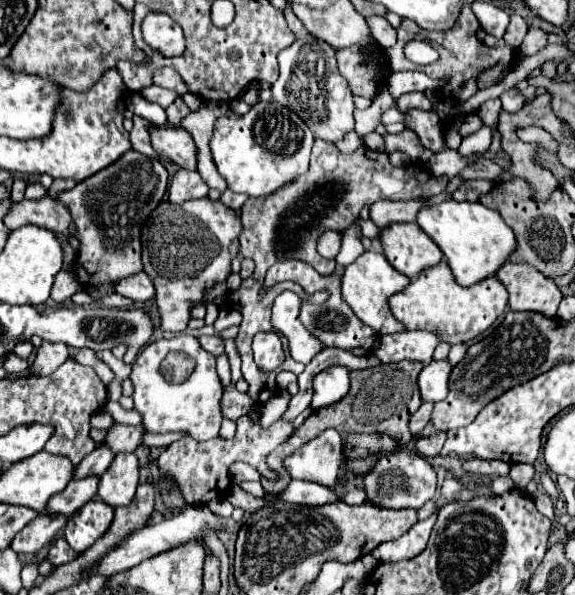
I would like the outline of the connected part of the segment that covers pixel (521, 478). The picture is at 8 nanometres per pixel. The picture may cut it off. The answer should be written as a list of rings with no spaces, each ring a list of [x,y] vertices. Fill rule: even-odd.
[[[511,464],[509,476],[517,486],[527,486],[531,482],[531,478],[535,476],[535,468],[533,468],[533,464]]]

